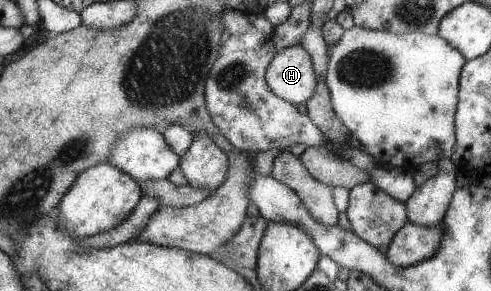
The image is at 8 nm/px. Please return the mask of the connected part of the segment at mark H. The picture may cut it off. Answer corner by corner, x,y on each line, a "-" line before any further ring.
302,45
276,52
265,71
269,88
283,101
304,104
314,94
314,71
310,55

